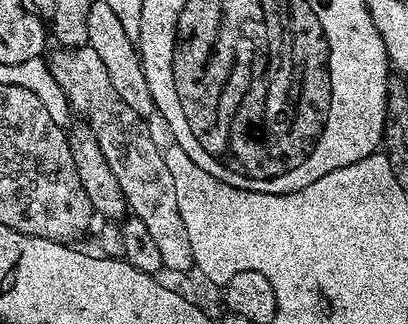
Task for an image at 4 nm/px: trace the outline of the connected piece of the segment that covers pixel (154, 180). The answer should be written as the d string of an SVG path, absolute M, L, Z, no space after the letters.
M88 45L83 47L61 47L47 62L51 77L59 81L59 89L68 97L74 108L81 110L84 122L95 133L119 189L123 189L128 210L136 219L147 225L151 238L156 242L163 257L163 268L168 271L194 270L191 241L187 238L187 228L183 226L183 217L179 214L179 205L175 201L175 181L167 169L164 150L153 140L146 120L135 109L131 109L119 97L115 85L111 85L111 76L107 65L103 65L99 53Z

